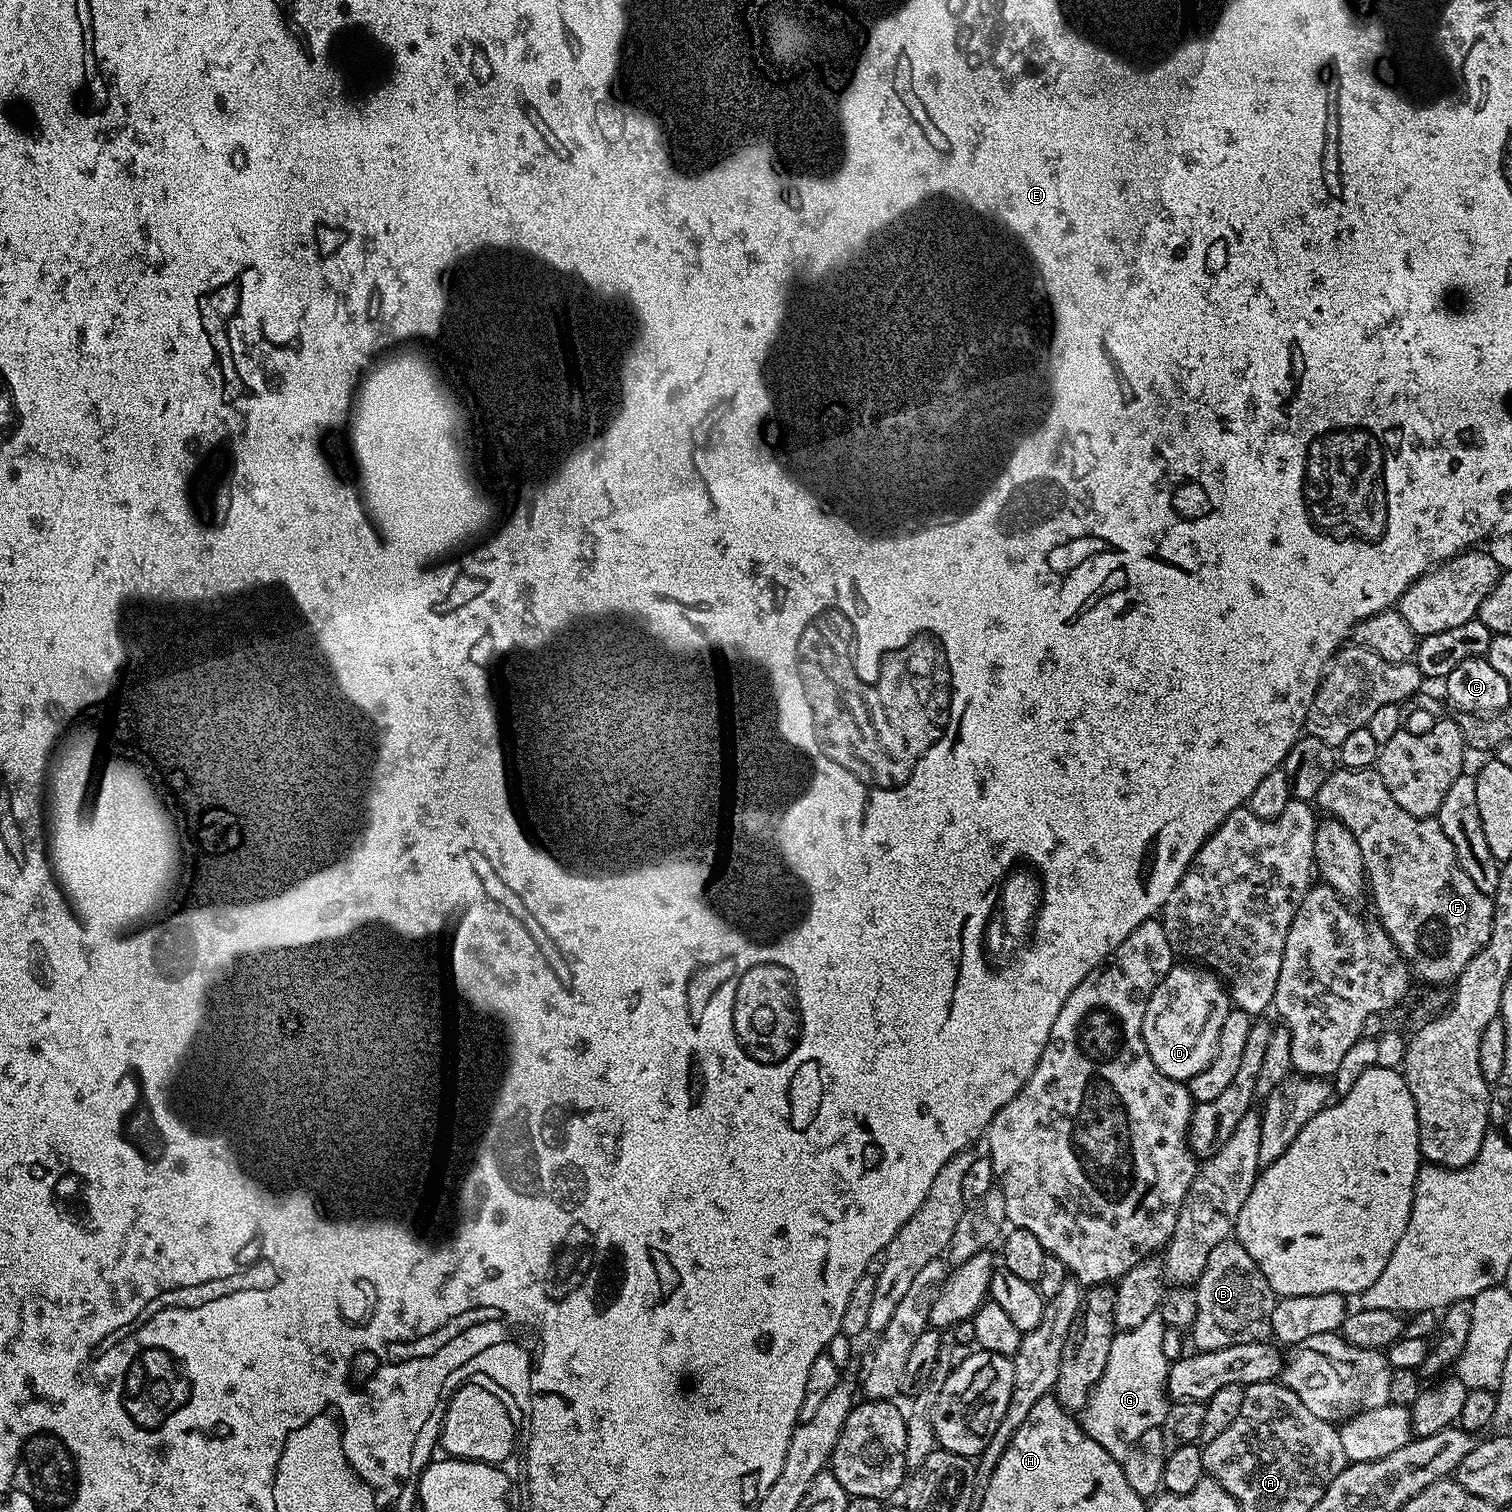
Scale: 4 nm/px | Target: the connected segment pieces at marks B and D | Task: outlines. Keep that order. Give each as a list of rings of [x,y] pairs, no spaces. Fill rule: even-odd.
[[[1235,1238],[1223,1240],[1218,1242],[1218,1246],[1214,1246],[1214,1250],[1210,1250],[1210,1258],[1206,1258],[1206,1266],[1194,1287],[1198,1314],[1190,1329],[1190,1335],[1192,1335],[1190,1344],[1193,1349],[1201,1352],[1222,1350],[1222,1346],[1238,1346],[1242,1342],[1254,1342],[1255,1340],[1267,1341],[1272,1336],[1272,1315],[1278,1297],[1272,1291],[1270,1282],[1266,1282],[1262,1270],[1258,1270],[1254,1258],[1246,1254],[1239,1240]]]
[[[1180,962],[1158,982],[1150,1002],[1146,1002],[1146,1018],[1142,1018],[1142,1038],[1154,1066],[1166,1078],[1186,1082],[1194,1078],[1216,1056],[1222,1026],[1230,1011],[1228,989],[1215,972],[1203,967]]]

